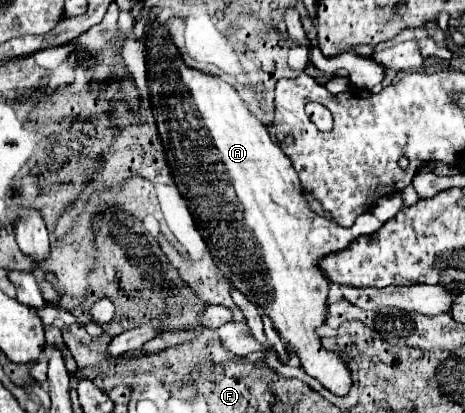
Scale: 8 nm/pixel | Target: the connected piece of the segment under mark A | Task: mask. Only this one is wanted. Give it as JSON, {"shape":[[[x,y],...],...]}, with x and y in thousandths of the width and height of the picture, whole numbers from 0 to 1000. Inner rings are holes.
{"shape":[[[335,53],[335,68],[340,97],[331,111],[318,111],[314,126],[318,213],[327,228],[323,247],[374,436],[404,494],[409,518],[426,538],[426,557],[452,600],[460,634],[508,697],[516,697],[555,746],[563,746],[585,770],[606,828],[624,833],[628,852],[645,867],[649,891],[667,910],[675,910],[714,954],[748,954],[757,915],[744,881],[723,857],[692,847],[688,818],[675,809],[675,799],[692,789],[701,770],[705,722],[705,678],[684,654],[684,630],[710,610],[744,600],[774,571],[813,562],[813,552],[822,552],[822,538],[800,513],[787,513],[770,523],[753,552],[735,552],[714,533],[675,518],[658,499],[645,436],[624,383],[581,334],[576,310],[538,271],[508,213],[482,199],[473,184],[400,160],[361,77],[361,63]]]}

